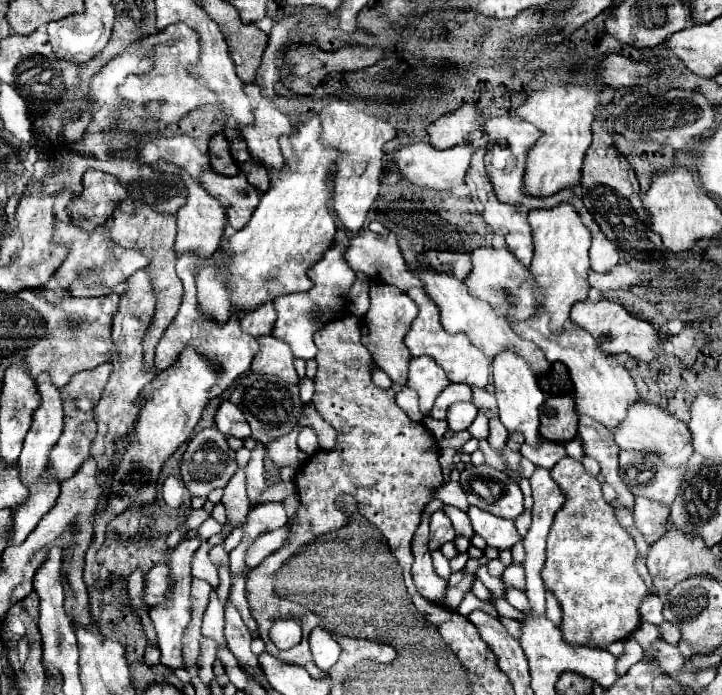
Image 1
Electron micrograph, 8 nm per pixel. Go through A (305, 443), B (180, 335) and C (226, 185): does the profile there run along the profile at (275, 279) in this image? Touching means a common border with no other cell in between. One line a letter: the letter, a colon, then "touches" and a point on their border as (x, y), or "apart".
A: apart
B: touches (199, 302)
C: touches (254, 209)

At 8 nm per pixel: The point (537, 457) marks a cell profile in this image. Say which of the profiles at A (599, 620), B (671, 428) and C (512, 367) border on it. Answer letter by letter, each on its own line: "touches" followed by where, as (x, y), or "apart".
A: touches (557, 462)
B: apart
C: touches (530, 443)

